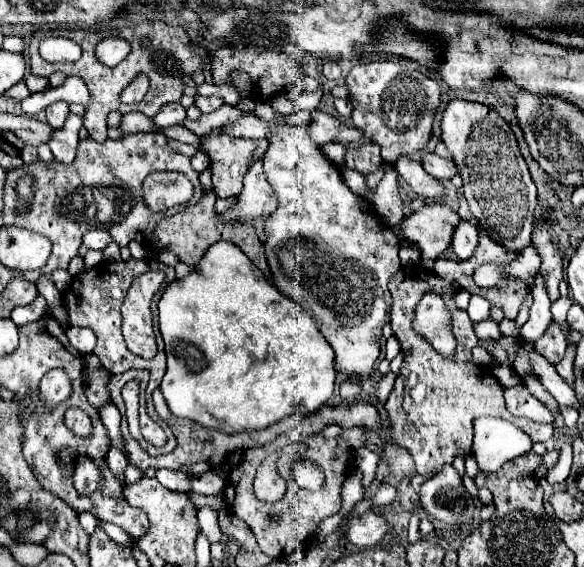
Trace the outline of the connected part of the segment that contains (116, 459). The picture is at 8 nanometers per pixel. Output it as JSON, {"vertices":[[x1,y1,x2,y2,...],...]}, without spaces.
{"vertices":[[111,446,109,454,107,454,107,466,109,466,111,472,117,476,117,480,123,482,123,470,125,470,125,466,127,466,127,458,125,458,123,450]]}

